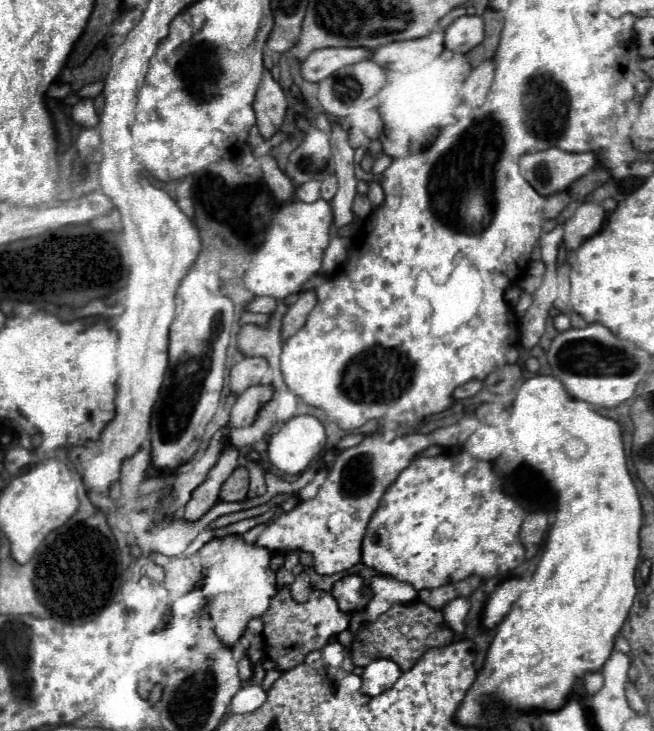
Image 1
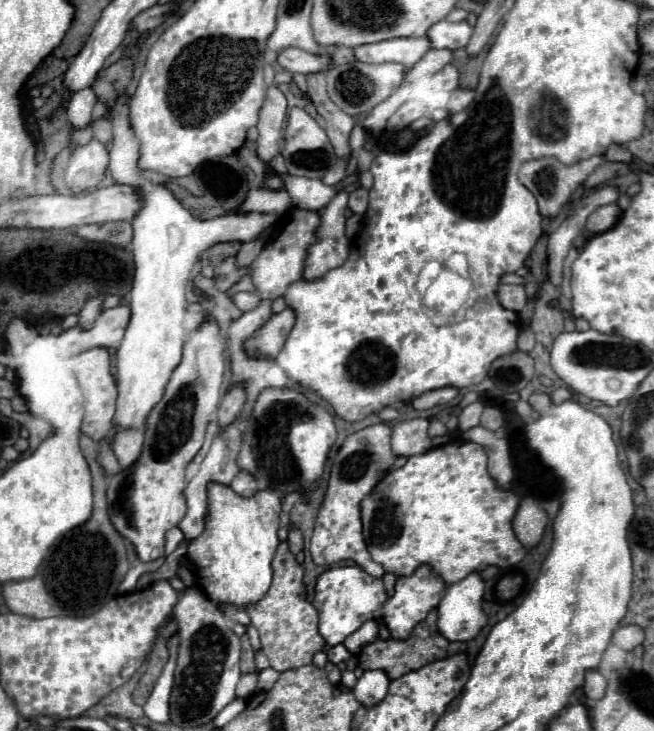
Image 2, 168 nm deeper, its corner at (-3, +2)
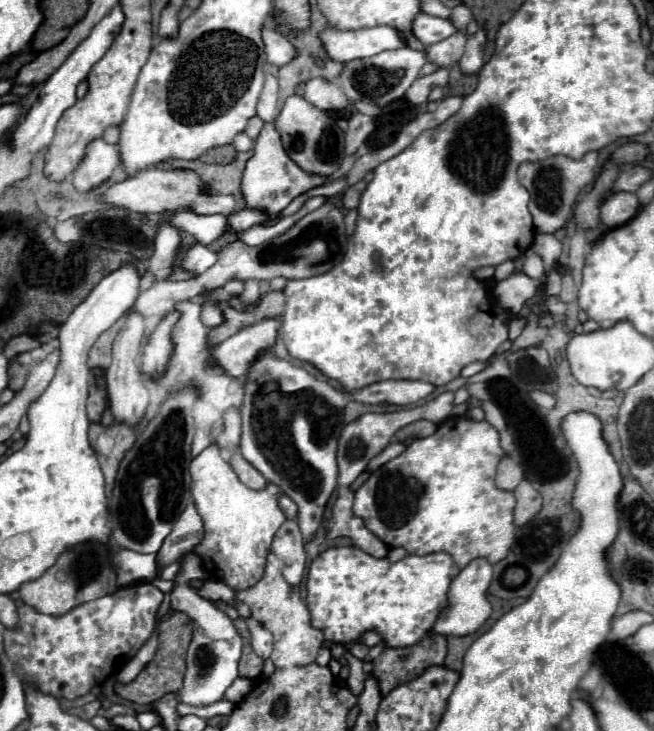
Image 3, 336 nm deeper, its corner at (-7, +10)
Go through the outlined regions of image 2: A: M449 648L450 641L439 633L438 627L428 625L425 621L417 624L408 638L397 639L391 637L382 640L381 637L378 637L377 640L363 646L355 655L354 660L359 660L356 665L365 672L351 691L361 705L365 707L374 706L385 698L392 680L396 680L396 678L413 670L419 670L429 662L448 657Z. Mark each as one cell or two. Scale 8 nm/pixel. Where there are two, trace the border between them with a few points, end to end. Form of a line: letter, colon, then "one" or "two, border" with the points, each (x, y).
A: two, border (365, 671), (367, 669), (380, 668), (391, 681)

